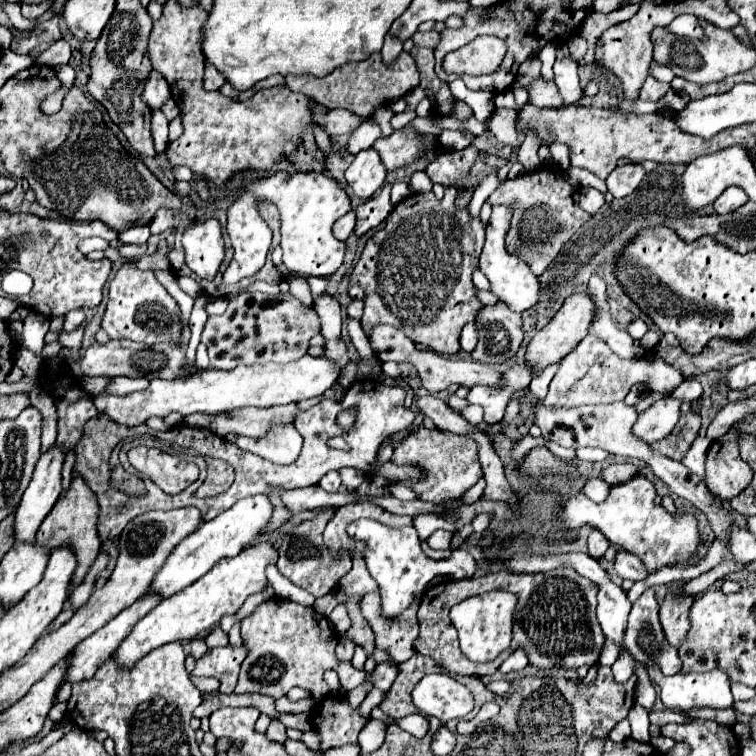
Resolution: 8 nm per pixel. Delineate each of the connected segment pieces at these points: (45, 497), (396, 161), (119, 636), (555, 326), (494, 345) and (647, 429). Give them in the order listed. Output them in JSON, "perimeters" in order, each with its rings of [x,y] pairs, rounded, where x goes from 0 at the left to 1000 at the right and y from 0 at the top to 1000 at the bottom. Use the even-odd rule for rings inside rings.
{"perimeters":[[[[67,589],[62,597],[54,599],[49,618],[44,623],[41,639],[30,652],[30,660],[22,671],[20,679],[20,713],[22,716],[44,716],[46,713],[46,702],[54,694],[54,689],[60,687],[60,681],[65,679],[65,673],[73,668],[78,652],[81,652],[81,620],[83,620],[83,610],[86,610],[86,594]]],[[[538,168],[520,173],[515,181],[499,184],[493,189],[493,194],[501,200],[504,213],[509,216],[512,224],[536,221],[536,218],[544,218],[557,210],[573,213],[586,202],[586,197],[578,187],[578,179],[554,176],[554,173],[538,171]],[[560,187],[567,192],[560,192]]],[[[194,782],[187,792],[181,792],[173,803],[163,806],[152,819],[147,819],[142,827],[136,827],[131,835],[126,835],[123,840],[118,840],[107,853],[102,853],[102,858],[97,861],[97,872],[91,877],[91,888],[86,901],[110,901],[110,898],[120,898],[126,893],[126,888],[155,861],[155,856],[160,853],[160,848],[173,837],[173,832],[179,829],[179,824],[184,819],[189,819],[208,798],[213,798],[213,790],[208,790],[205,782]]],[[[779,385],[774,388],[758,388],[755,393],[747,396],[745,406],[734,414],[734,419],[729,422],[726,430],[721,430],[705,448],[702,454],[697,456],[697,470],[694,470],[694,478],[702,480],[708,485],[708,491],[716,491],[721,488],[724,483],[729,480],[737,480],[739,475],[745,475],[776,440],[779,440],[779,433],[787,422],[787,398],[784,393],[779,390]]],[[[668,401],[639,406],[628,419],[628,430],[634,433],[634,451],[623,464],[628,478],[652,483],[673,478],[684,467],[692,448],[689,417]]],[[[877,525],[866,530],[858,541],[845,546],[840,562],[837,562],[837,575],[848,578],[853,586],[864,586],[872,581],[880,581],[893,560],[898,557],[898,536],[901,530],[893,530],[888,525]]]]}

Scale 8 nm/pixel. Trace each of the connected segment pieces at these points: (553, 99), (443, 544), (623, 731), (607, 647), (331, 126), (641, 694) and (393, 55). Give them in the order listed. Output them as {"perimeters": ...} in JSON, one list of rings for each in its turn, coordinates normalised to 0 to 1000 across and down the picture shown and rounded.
{"perimeters":[[[[718,99],[710,102],[705,110],[700,110],[694,118],[700,123],[700,134],[708,142],[742,142],[745,139],[745,131],[742,131],[734,110],[721,107]]],[[[578,700],[578,702],[567,710],[567,724],[570,724],[570,726],[594,726],[597,713],[599,713],[599,708],[597,708],[594,702]]],[[[831,951],[819,955],[807,968],[806,976],[815,983],[823,983],[835,975],[835,962]]],[[[803,845],[803,851],[798,853],[798,861],[795,861],[792,880],[811,880],[813,872],[819,869],[819,861],[821,861],[821,858],[819,858],[813,851],[808,851],[808,848]]],[[[422,139],[422,142],[417,144],[417,160],[419,160],[422,165],[427,165],[427,171],[430,171],[438,181],[467,176],[467,173],[480,163],[480,157],[475,157],[475,155],[467,152],[464,147],[433,144],[433,142],[427,142],[427,139]]],[[[843,885],[843,896],[845,896],[845,901],[843,901],[840,927],[843,927],[848,935],[853,935],[856,940],[861,940],[864,933],[866,933],[866,925],[869,925],[866,909],[864,909],[864,903],[858,901],[858,896],[856,896],[856,890],[853,890],[851,885]]],[[[512,46],[509,60],[507,60],[507,65],[504,65],[504,75],[507,75],[507,83],[509,83],[509,86],[517,86],[517,83],[528,75],[528,70],[533,67],[530,60],[533,60],[533,57],[530,57],[528,52],[517,52],[517,46]]]]}

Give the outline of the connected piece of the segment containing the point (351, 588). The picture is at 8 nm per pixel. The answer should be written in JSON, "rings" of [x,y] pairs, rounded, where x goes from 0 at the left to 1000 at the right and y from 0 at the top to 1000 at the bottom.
{"rings":[[[478,731],[467,733],[466,746],[464,755],[448,769],[448,782],[456,787],[483,787],[499,782],[499,771],[491,766]]]}

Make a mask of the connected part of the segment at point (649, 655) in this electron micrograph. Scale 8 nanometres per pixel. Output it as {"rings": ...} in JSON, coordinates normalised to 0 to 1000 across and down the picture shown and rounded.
{"rings":[[[856,779],[837,798],[827,851],[845,874],[864,874],[880,893],[893,893],[901,885],[901,874],[896,869],[896,858],[882,853],[869,811],[872,800],[866,795],[866,784],[864,779]]]}

